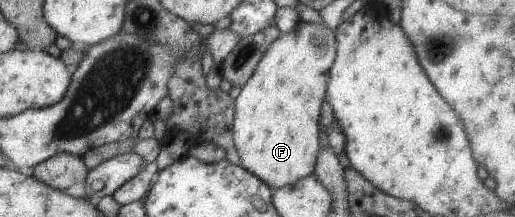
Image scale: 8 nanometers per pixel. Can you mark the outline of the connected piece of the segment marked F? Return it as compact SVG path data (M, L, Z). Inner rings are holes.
M298 21L288 31L274 40L250 77L234 91L233 144L240 167L247 169L270 189L293 184L314 171L316 158L321 151L318 119L329 80L329 69L336 57L335 33L324 23Z

